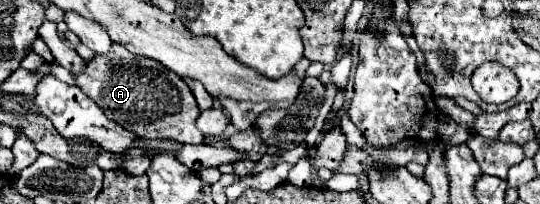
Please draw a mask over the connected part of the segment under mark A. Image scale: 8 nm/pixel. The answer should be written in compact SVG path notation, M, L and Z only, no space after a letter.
M118 43L108 55L94 57L82 73L76 75L78 87L106 113L108 119L134 131L146 139L172 139L180 143L200 145L204 133L196 127L200 115L198 103L190 87L176 73L168 71L154 59L132 55Z

